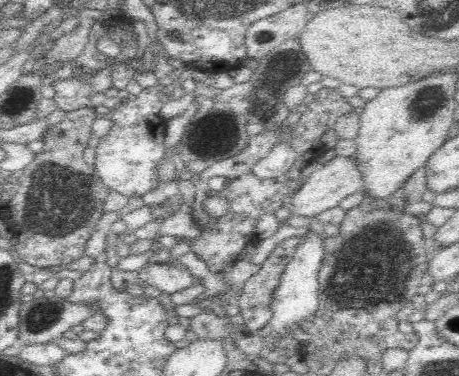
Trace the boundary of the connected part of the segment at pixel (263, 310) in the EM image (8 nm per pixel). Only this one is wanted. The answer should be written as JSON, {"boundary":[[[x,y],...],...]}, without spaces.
{"boundary":[[[307,234],[282,240],[258,267],[258,271],[245,281],[239,306],[247,332],[258,333],[270,321],[270,304],[274,292],[286,266],[296,253],[295,249],[306,238]]]}

